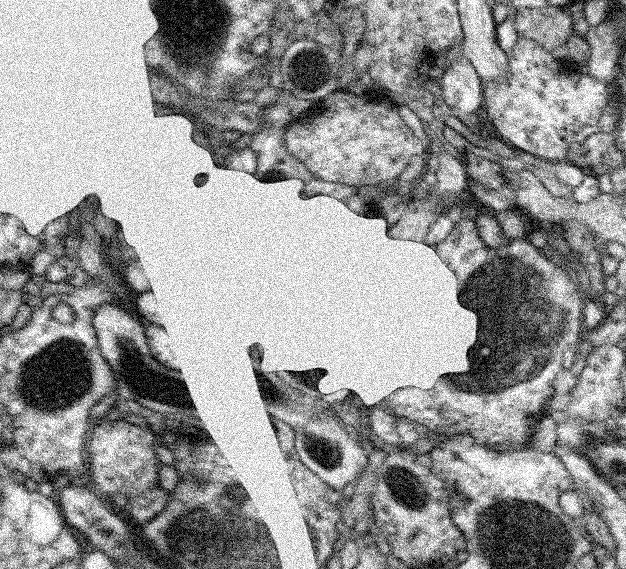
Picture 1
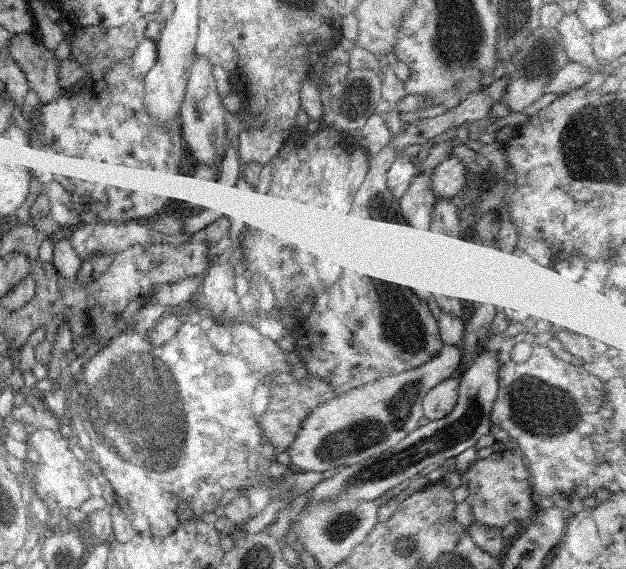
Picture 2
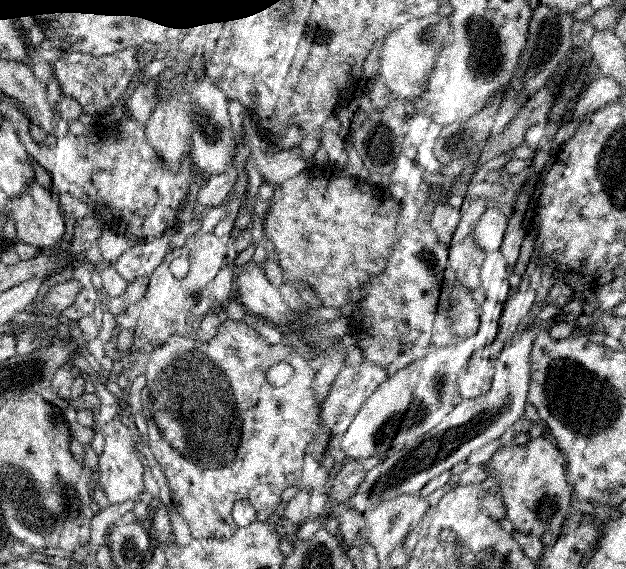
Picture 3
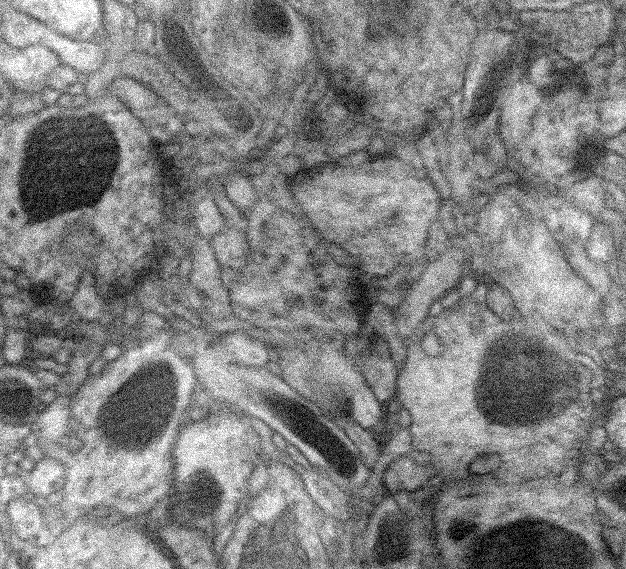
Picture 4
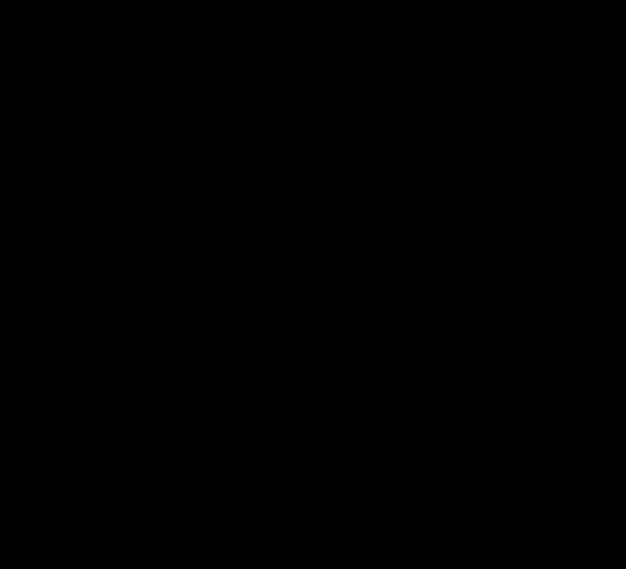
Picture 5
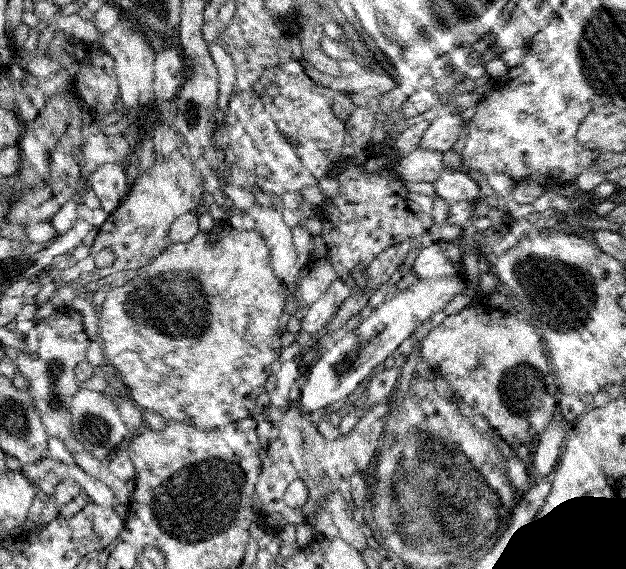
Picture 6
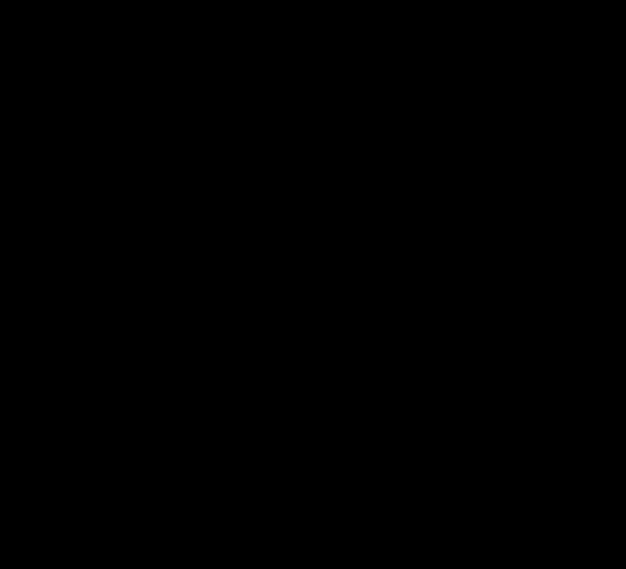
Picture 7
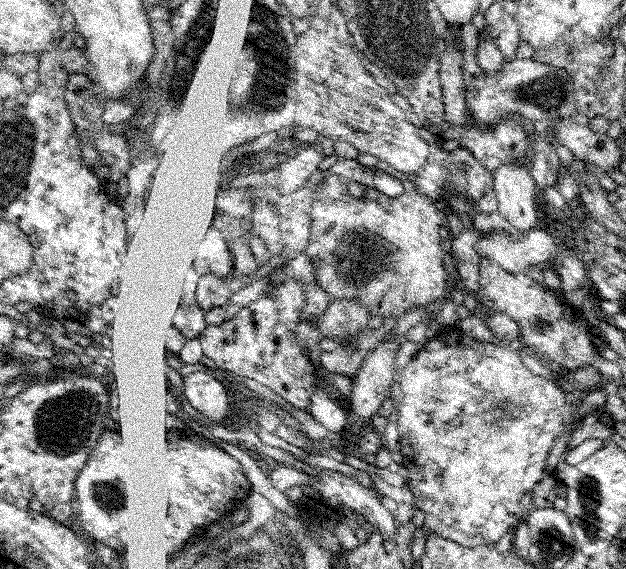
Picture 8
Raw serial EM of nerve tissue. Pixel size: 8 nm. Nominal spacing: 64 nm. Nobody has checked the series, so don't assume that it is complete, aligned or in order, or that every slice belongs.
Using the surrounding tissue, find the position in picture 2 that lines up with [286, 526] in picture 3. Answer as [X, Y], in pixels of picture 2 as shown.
[229, 527]

